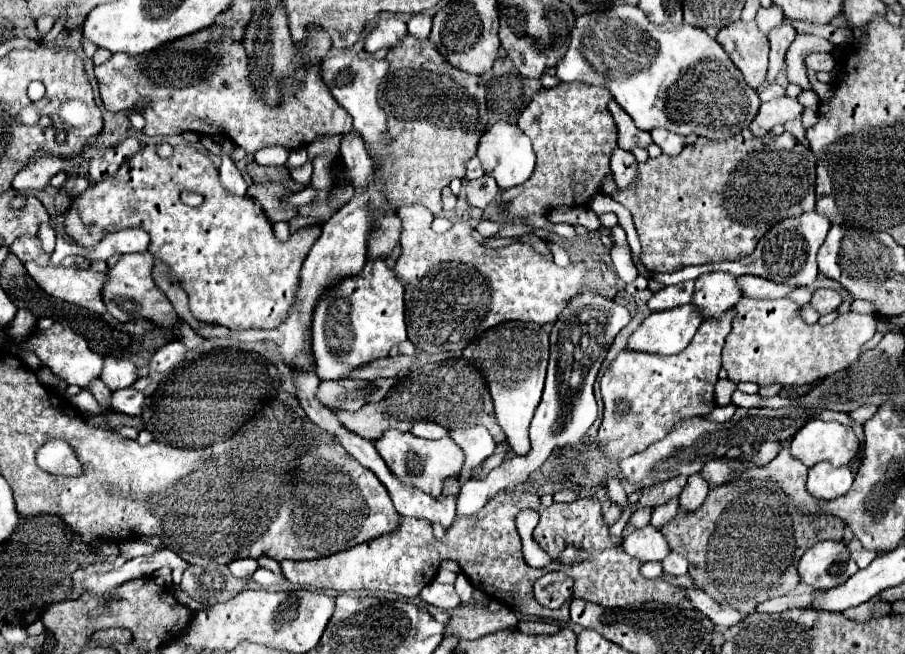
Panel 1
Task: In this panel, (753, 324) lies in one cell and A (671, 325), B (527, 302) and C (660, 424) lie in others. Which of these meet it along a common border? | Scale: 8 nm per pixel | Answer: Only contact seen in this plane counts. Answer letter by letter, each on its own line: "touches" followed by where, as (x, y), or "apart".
A: apart
B: apart
C: touches (727, 336)

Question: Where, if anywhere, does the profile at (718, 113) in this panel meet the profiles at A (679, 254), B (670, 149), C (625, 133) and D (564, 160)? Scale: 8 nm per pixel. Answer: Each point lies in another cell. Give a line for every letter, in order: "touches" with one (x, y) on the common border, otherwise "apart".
A: touches (719, 140)
B: touches (668, 130)
C: touches (630, 116)
D: touches (591, 85)

